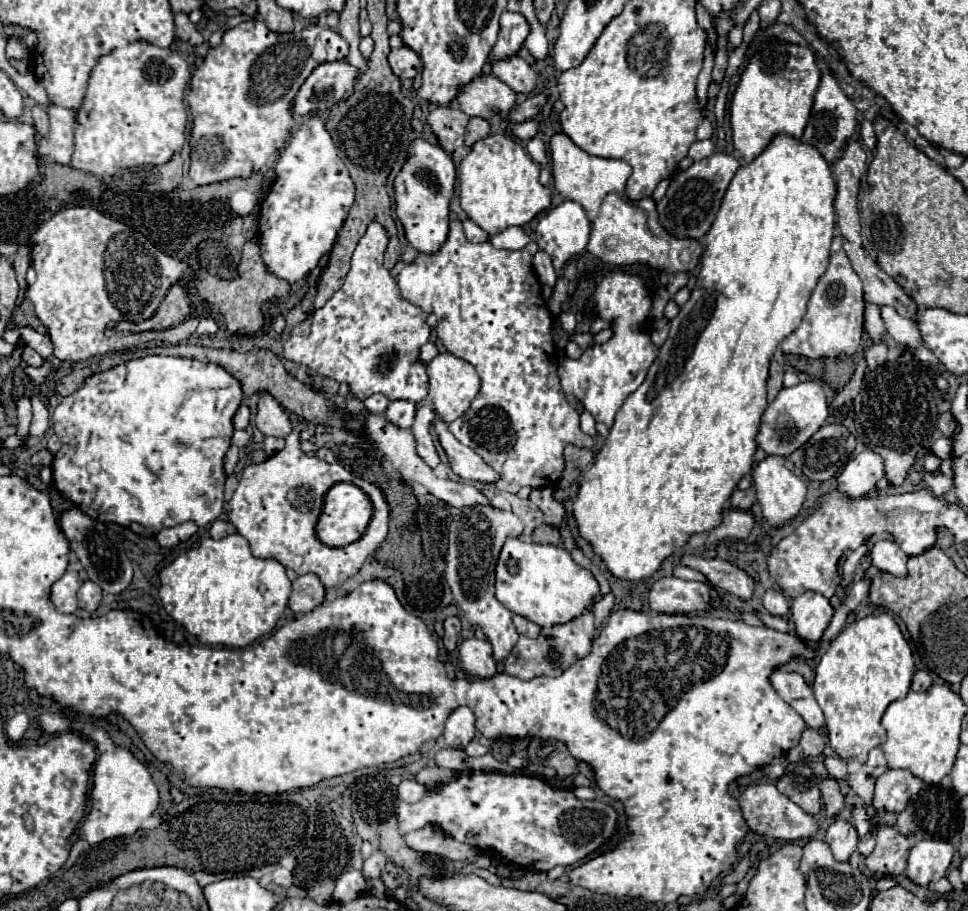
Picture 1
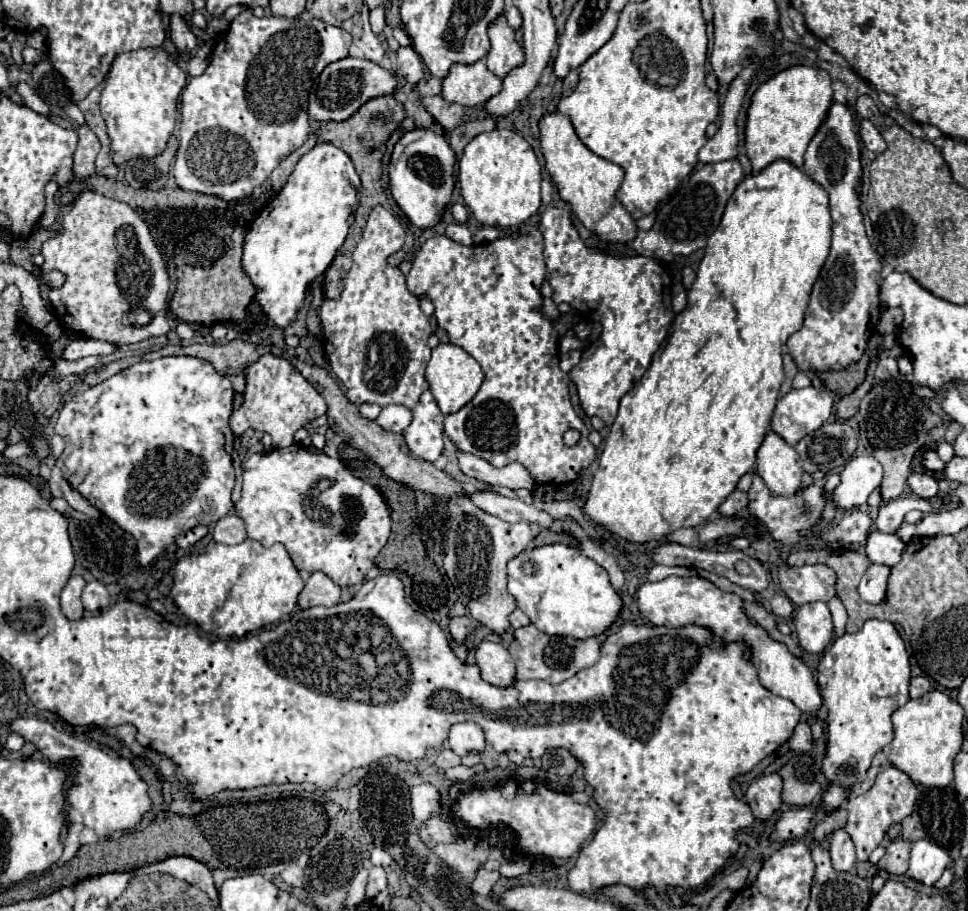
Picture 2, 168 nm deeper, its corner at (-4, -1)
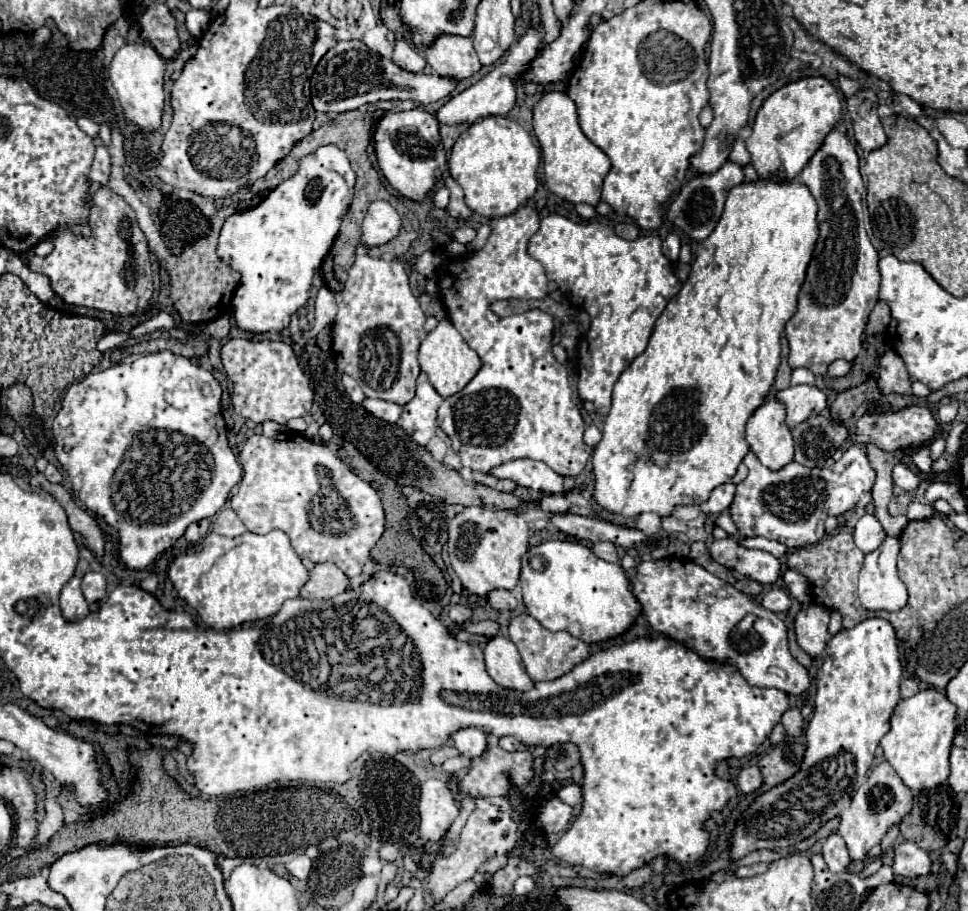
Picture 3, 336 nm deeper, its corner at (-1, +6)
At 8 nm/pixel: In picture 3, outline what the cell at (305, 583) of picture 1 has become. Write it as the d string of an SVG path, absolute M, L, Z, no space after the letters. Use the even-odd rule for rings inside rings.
M318 563L300 589L304 599L332 599L348 589L348 577L334 563Z

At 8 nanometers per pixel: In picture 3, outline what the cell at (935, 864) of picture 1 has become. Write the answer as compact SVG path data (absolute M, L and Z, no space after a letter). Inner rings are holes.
M904 841L894 849L894 875L900 877L920 877L928 875L932 867L932 859L928 851L920 849L914 841Z

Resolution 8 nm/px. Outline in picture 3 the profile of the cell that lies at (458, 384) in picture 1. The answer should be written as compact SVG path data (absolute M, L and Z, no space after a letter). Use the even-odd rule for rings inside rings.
M448 319L440 321L438 327L422 341L418 363L420 363L422 371L428 375L434 389L444 399L456 395L458 391L462 391L472 381L472 377L478 373L478 369L482 365L478 353L468 347L468 343L462 339L462 335L456 331L456 327Z

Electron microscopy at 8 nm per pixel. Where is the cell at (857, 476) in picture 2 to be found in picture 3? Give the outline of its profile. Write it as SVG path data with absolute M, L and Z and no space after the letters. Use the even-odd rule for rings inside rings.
M852 445L842 459L832 465L832 469L808 469L798 463L790 463L786 469L770 471L754 453L744 457L744 465L748 467L748 477L738 483L736 497L730 505L730 513L740 535L774 539L788 545L788 549L818 543L824 537L824 519L828 515L838 517L840 513L850 511L876 481L876 471L860 445Z

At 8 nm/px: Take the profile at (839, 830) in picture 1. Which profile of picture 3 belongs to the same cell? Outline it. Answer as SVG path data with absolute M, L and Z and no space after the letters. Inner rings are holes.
M832 833L824 845L822 845L822 857L828 865L830 871L834 873L840 873L840 871L846 871L846 867L850 865L850 855L848 855L848 849L846 849L846 843L842 839L842 835L838 833Z

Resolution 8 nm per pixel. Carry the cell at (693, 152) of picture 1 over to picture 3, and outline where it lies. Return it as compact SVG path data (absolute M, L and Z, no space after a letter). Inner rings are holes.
M736 139L736 141L732 143L732 151L730 151L730 157L728 157L728 159L734 161L734 163L738 163L738 165L742 165L742 167L750 163L750 153L746 151L742 139Z

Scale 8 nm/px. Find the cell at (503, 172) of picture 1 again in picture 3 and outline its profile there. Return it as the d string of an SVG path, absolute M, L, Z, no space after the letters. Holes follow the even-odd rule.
M486 117L476 121L464 131L448 159L452 179L464 189L466 205L482 217L512 215L520 205L534 197L538 179L536 169L540 163L540 151L534 147L530 135L508 117Z

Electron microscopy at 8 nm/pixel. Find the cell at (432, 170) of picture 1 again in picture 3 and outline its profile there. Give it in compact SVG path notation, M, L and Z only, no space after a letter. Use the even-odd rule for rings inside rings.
M412 109L402 113L386 113L374 133L374 149L378 157L378 167L386 181L406 199L424 201L434 189L436 181L442 177L446 167L446 149L440 141L440 123L434 115L424 109Z

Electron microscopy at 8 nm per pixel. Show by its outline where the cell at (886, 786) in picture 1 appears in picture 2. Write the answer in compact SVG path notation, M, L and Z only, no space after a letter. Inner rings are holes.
M889 766L887 770L883 770L875 778L875 784L871 786L871 790L867 790L865 794L849 800L849 804L847 804L849 820L847 820L845 830L855 844L857 862L867 862L869 854L883 842L889 826L903 822L903 818L907 818L913 812L917 796L919 796L919 790L911 782L911 778L905 772L901 772L899 768Z

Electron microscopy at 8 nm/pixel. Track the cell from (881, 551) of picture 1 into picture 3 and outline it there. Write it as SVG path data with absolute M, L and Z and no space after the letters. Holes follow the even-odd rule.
M864 515L854 527L854 543L862 553L876 551L886 539L886 533L874 515Z

